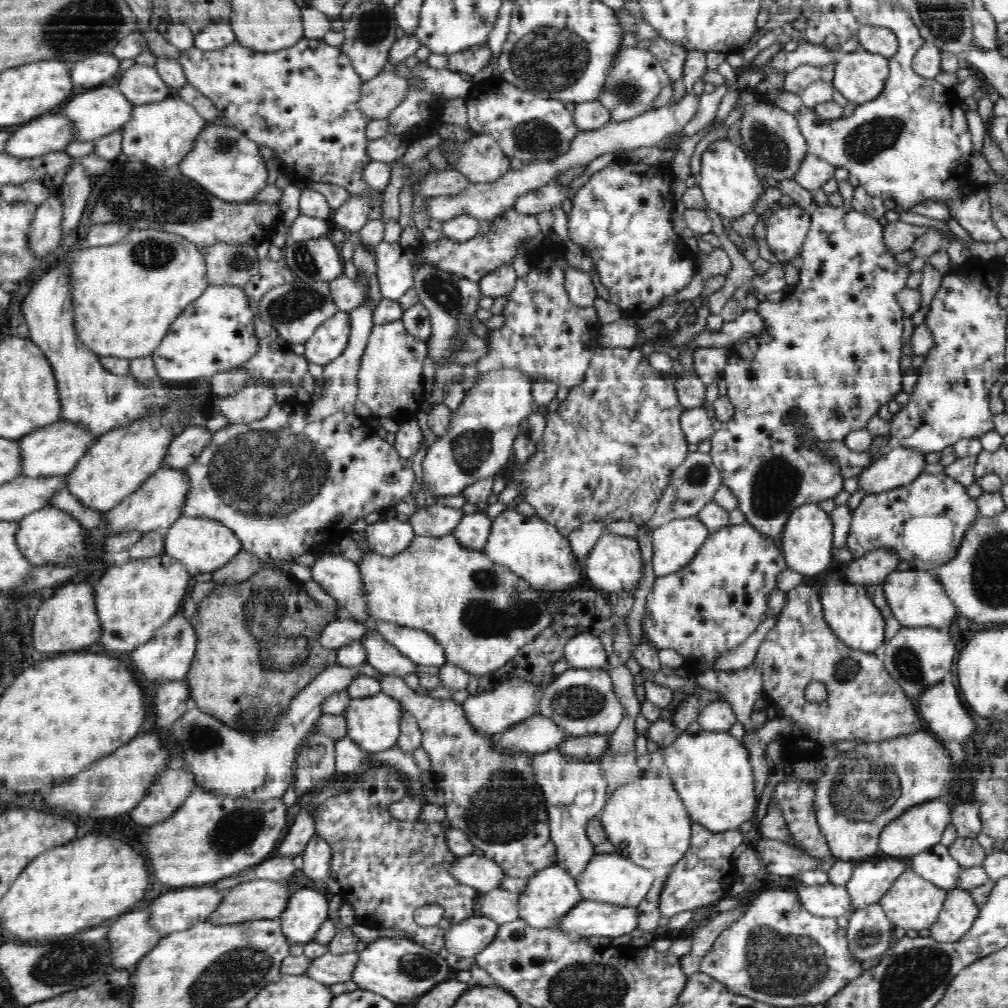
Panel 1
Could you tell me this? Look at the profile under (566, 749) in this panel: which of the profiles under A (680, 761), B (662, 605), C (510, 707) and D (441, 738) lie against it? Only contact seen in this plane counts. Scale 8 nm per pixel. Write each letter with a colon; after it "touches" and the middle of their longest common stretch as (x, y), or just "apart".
A: apart
B: apart
C: apart
D: apart

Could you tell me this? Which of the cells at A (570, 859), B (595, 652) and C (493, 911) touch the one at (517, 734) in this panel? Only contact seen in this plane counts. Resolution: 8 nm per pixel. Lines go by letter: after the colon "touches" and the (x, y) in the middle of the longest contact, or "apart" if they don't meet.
A: touches (548, 749)
B: apart
C: apart

